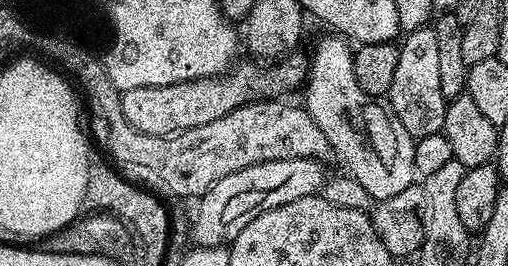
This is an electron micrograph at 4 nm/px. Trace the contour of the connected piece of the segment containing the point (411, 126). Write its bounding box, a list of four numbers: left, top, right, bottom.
[389,27,447,140]

